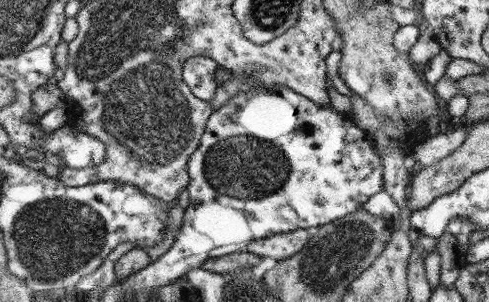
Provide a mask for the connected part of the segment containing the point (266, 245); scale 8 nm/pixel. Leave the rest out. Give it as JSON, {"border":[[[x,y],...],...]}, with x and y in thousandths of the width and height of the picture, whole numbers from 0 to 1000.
{"border":[[[603,762],[589,772],[556,778],[513,805],[503,831],[530,851],[556,851],[566,864],[587,858],[611,838],[632,805],[632,762]]]}

